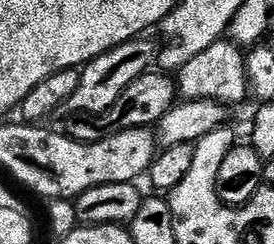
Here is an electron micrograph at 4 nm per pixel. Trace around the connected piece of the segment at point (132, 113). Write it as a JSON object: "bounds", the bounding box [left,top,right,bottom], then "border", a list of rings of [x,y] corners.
{"bounds":[64,72,176,142],"border":[[[147,72],[141,74],[136,80],[132,80],[132,84],[128,84],[128,88],[124,88],[124,92],[120,92],[120,100],[116,100],[116,104],[112,104],[112,108],[108,108],[104,112],[99,114],[71,113],[70,119],[64,126],[64,133],[69,138],[75,138],[81,142],[99,142],[108,136],[116,136],[120,132],[157,127],[159,120],[169,112],[171,106],[175,105],[176,82],[169,73],[154,73]]]}

